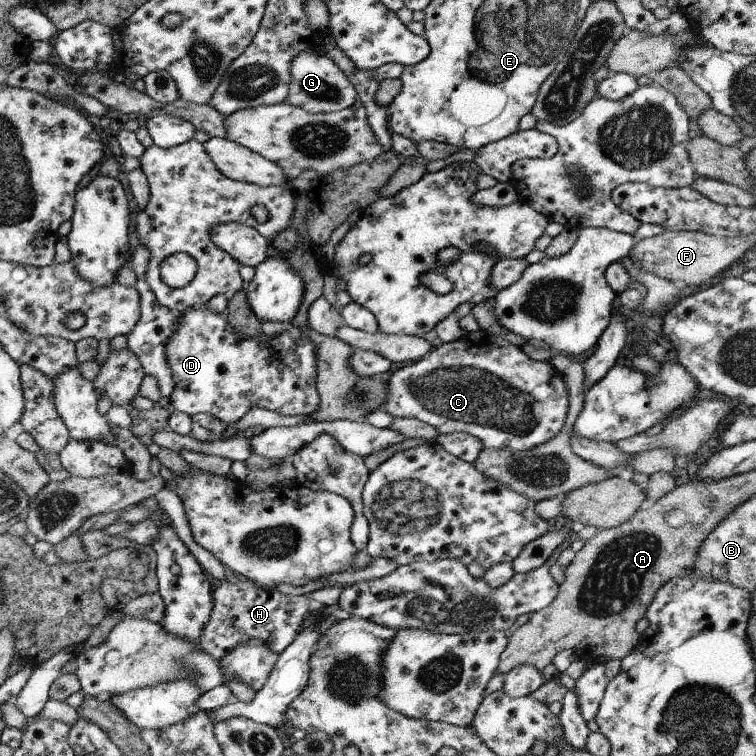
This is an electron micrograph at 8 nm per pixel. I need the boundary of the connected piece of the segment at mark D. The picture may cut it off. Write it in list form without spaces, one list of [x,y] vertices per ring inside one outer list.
[[[206,306],[187,308],[187,312],[179,316],[175,332],[171,332],[165,343],[167,366],[171,368],[171,378],[175,384],[168,402],[177,412],[183,412],[189,417],[197,413],[211,415],[225,427],[227,424],[235,424],[253,406],[281,416],[310,415],[317,410],[319,398],[315,386],[315,346],[302,331],[305,326],[299,330],[291,326],[277,336],[261,333],[255,338],[243,338],[241,332],[233,332],[225,315],[215,314],[207,310]]]

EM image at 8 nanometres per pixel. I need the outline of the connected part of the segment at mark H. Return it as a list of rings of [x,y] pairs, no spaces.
[[[247,578],[239,579],[239,584],[224,579],[211,593],[211,614],[199,634],[198,643],[213,660],[219,660],[225,652],[233,650],[237,642],[241,644],[251,638],[263,640],[271,652],[279,654],[294,639],[304,616],[315,605],[306,594],[287,596],[275,589],[257,588]]]

